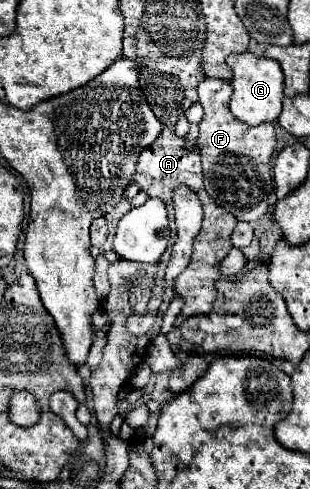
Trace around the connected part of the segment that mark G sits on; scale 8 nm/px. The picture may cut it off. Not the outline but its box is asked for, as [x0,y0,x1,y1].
[227,51,283,125]

